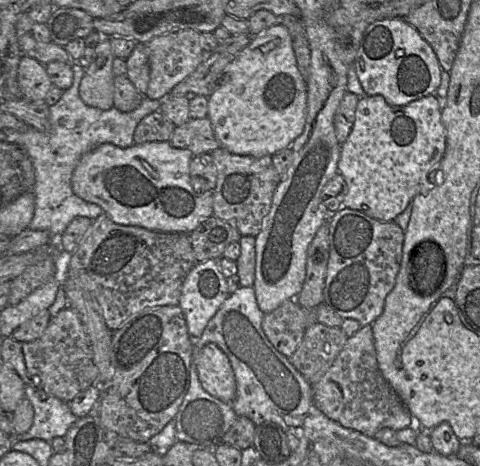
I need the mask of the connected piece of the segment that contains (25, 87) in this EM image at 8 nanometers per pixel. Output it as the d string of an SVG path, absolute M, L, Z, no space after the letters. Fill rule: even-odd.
M30 57L20 59L17 78L23 94L31 101L45 101L53 86L45 65Z

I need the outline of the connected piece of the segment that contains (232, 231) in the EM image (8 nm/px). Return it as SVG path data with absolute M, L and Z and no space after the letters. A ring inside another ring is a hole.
M212 215L189 233L189 237L199 263L209 259L219 260L226 247L239 242L242 235L234 226Z

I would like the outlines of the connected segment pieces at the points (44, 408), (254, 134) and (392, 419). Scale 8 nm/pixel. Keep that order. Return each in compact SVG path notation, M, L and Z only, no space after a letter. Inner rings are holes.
M27 385L24 393L34 409L34 421L26 433L12 436L14 441L42 439L51 442L56 437L64 437L78 419L68 403L47 395L35 386Z
M277 22L265 32L252 37L250 44L236 55L226 68L225 81L219 80L208 97L208 119L222 148L232 154L264 157L291 147L304 131L307 114L307 84L301 76L288 29Z
M371 325L362 326L353 336L348 337L332 366L319 381L312 384L312 392L315 406L324 415L343 427L358 431L368 437L374 437L381 428L397 431L415 426L412 414L379 370Z

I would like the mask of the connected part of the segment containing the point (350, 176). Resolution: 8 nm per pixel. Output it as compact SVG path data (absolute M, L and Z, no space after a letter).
M380 95L359 97L352 130L340 147L338 173L344 177L348 192L343 207L359 210L379 221L393 221L416 195L432 188L429 172L437 169L446 148L445 127L441 108L434 95L412 101L405 106L390 106Z

